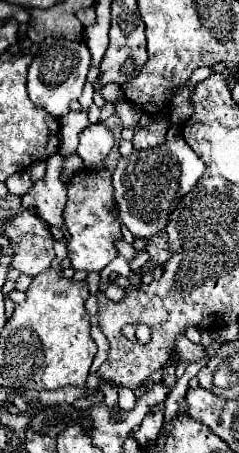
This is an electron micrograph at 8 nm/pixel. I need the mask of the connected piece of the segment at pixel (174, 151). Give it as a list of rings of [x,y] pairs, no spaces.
[[[169,103],[173,127],[167,131],[167,141],[159,147],[133,151],[123,157],[113,171],[113,187],[115,187],[115,203],[119,221],[131,231],[133,237],[149,241],[153,235],[165,229],[169,215],[179,205],[181,197],[187,195],[193,185],[201,179],[205,171],[205,163],[199,155],[187,147],[181,135],[181,121],[191,117],[191,103]]]

